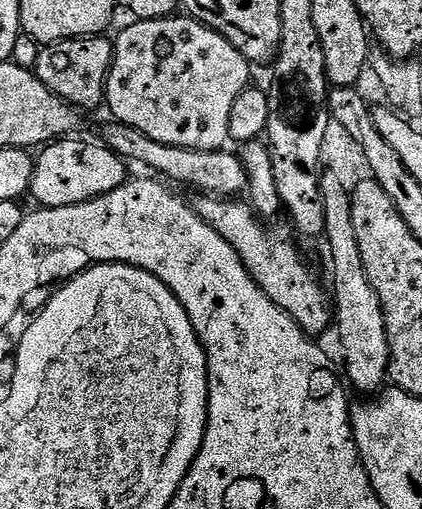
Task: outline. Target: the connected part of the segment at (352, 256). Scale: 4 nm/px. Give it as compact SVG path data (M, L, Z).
M325 169L320 176L323 203L326 207L326 228L323 237L328 238L328 258L332 261L332 286L334 295L334 322L340 325L340 346L344 349L344 370L347 381L352 381L353 391L361 390L361 395L372 396L389 381L390 344L386 336L386 316L366 276L366 267L362 264L362 251L358 248L358 235L354 232L354 208L352 196L334 172Z

